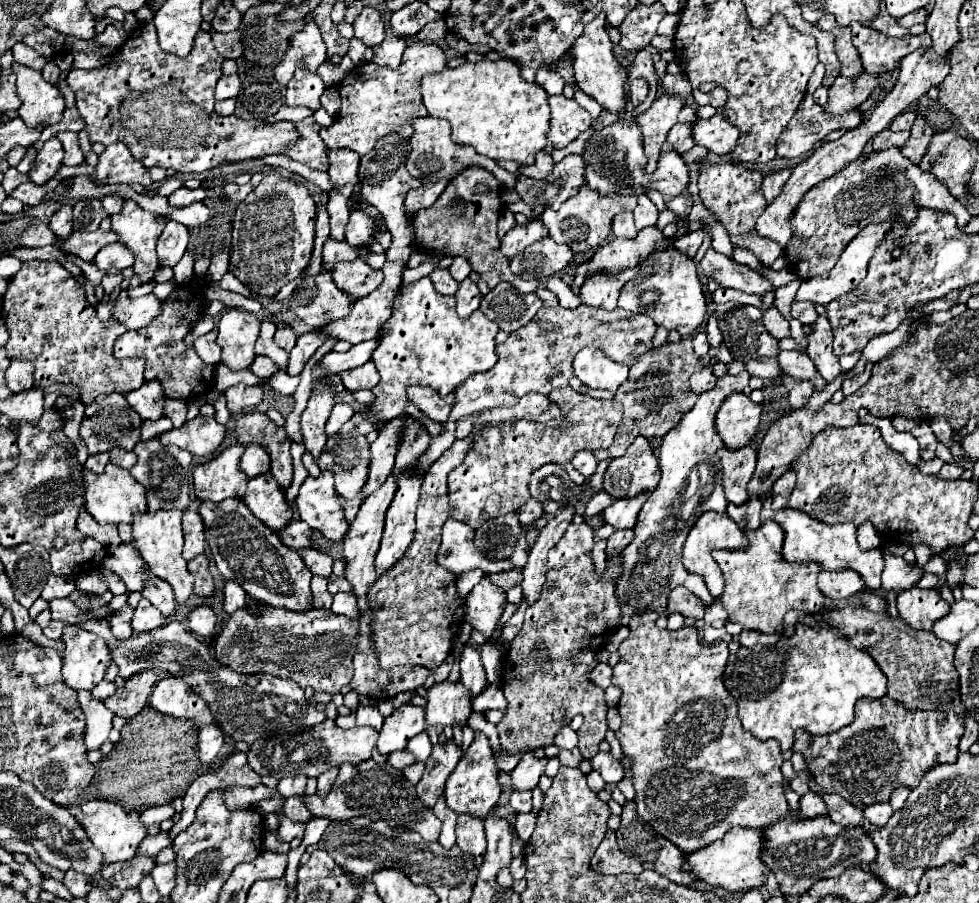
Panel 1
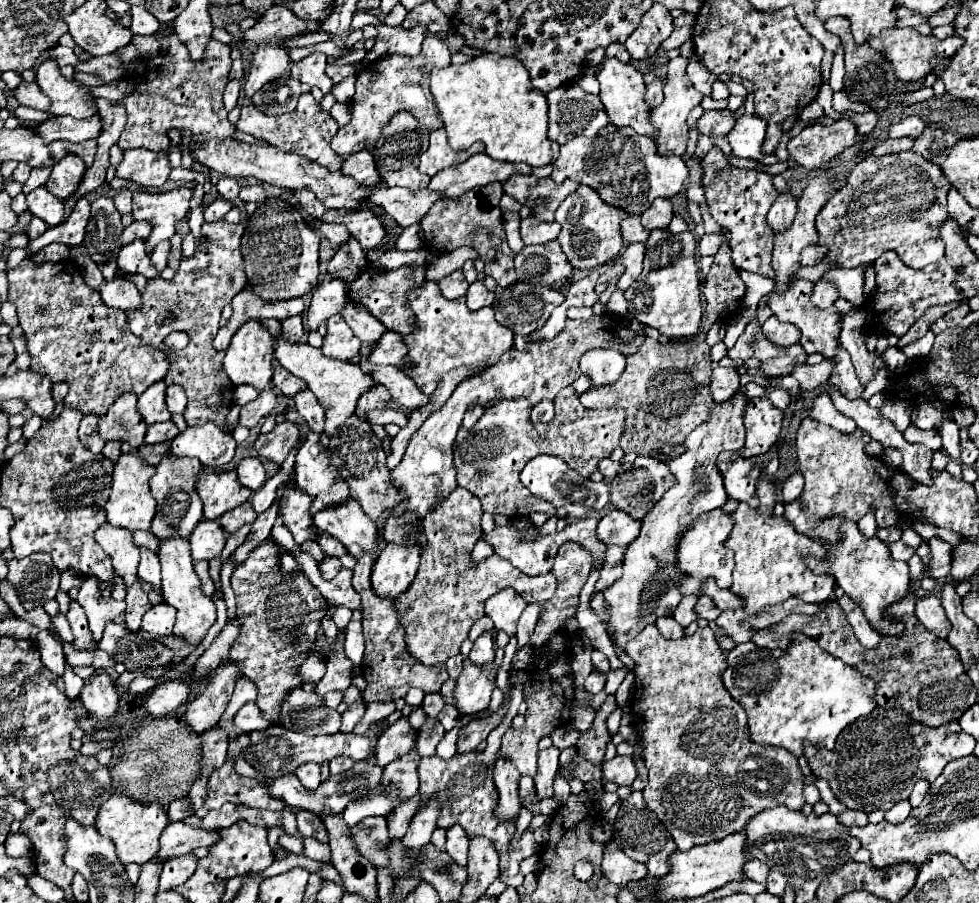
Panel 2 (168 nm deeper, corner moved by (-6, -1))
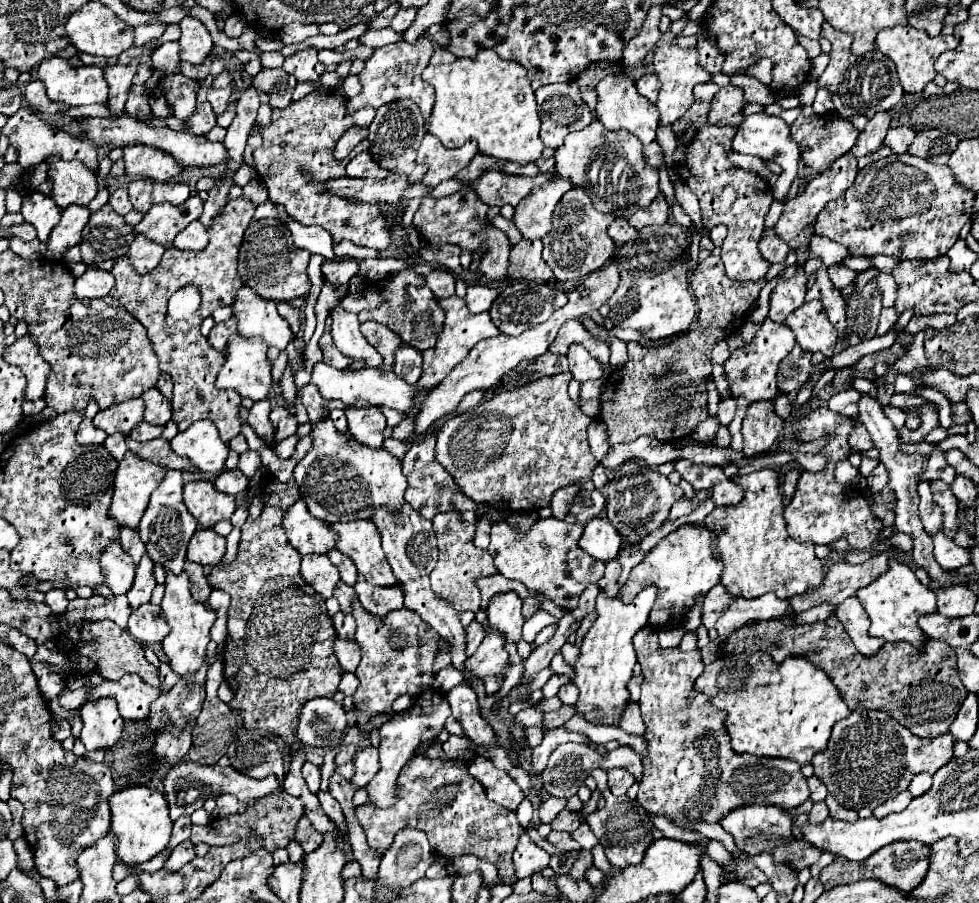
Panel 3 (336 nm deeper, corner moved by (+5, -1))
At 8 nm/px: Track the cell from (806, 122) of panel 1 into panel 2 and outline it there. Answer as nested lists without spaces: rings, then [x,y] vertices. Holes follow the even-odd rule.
[[[837,121],[833,125],[813,123],[801,129],[799,135],[791,137],[787,151],[797,165],[805,169],[819,169],[845,147],[851,147],[857,141],[857,129],[853,121]]]

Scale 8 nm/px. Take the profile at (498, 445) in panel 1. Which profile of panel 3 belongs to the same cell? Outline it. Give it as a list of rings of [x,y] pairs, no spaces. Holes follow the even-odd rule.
[[[570,373],[534,379],[522,387],[514,387],[512,391],[494,395],[478,407],[450,417],[442,425],[436,435],[436,459],[454,477],[462,491],[472,497],[474,503],[490,505],[494,509],[500,509],[502,513],[530,511],[534,505],[536,509],[542,509],[550,505],[554,491],[572,483],[590,481],[592,469],[598,465],[596,457],[590,453],[586,439],[586,429],[592,419],[584,415],[568,397],[570,379]]]

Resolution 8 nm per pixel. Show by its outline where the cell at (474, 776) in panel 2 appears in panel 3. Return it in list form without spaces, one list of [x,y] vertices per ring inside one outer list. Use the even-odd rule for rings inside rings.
[[[422,755],[412,757],[398,775],[398,785],[406,787],[400,801],[390,809],[378,809],[374,805],[362,805],[356,809],[356,817],[368,835],[372,849],[388,851],[394,835],[404,827],[420,829],[428,835],[434,853],[454,859],[462,855],[476,855],[496,865],[500,877],[514,875],[512,853],[518,837],[524,833],[516,813],[502,809],[486,799],[486,793],[474,777],[466,773],[466,761],[462,759],[428,759]]]

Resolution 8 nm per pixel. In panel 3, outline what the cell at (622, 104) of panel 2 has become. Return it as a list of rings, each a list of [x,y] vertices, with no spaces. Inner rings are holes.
[[[608,75],[598,83],[598,109],[596,109],[596,117],[598,121],[606,127],[606,129],[626,129],[632,135],[636,135],[642,145],[644,145],[644,155],[646,161],[654,167],[660,169],[662,165],[668,165],[662,147],[656,141],[656,129],[658,129],[658,121],[660,121],[660,113],[656,109],[654,103],[650,103],[646,97],[638,95],[632,79],[628,75]]]

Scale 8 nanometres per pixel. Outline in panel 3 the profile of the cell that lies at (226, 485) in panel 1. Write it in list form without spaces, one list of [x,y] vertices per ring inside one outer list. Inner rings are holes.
[[[194,481],[184,487],[184,505],[196,517],[200,527],[210,529],[236,511],[236,499],[214,489],[210,481]]]

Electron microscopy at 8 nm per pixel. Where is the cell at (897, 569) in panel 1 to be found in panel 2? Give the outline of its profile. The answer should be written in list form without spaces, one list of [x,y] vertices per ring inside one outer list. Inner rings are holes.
[[[933,537],[929,541],[929,547],[931,547],[931,561],[929,561],[927,569],[923,569],[923,575],[931,577],[931,579],[947,577],[949,575],[949,549],[951,549],[951,545]]]

